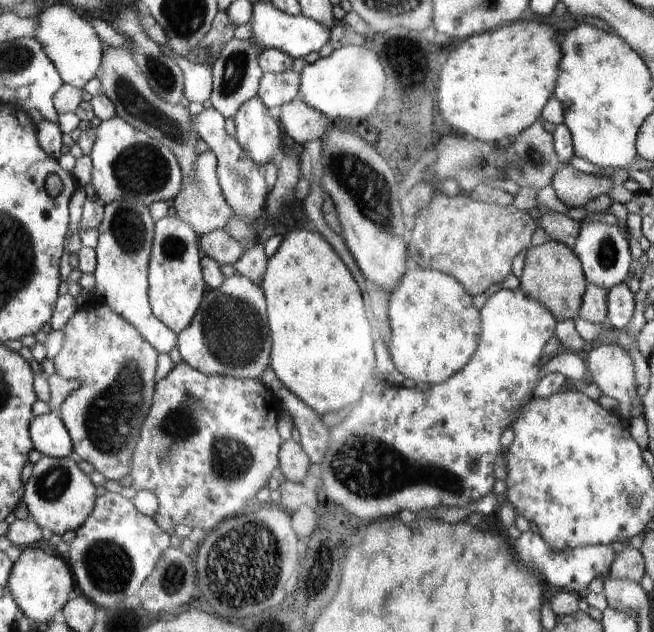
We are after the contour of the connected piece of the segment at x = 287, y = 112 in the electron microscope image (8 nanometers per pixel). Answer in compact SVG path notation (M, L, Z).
M300 98L283 104L280 110L279 122L283 132L300 146L312 140L322 140L333 125L324 113L304 104Z

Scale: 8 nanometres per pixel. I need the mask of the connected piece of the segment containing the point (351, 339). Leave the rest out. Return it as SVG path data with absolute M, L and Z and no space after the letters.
M297 229L288 233L275 254L268 259L265 270L264 281L260 284L265 294L267 302L267 319L271 328L271 353L270 353L270 368L279 378L282 386L292 391L304 404L307 404L314 412L317 412L321 417L328 412L336 412L343 410L348 406L355 405L362 396L366 387L376 379L376 359L374 354L374 341L377 337L375 323L371 315L364 308L364 300L362 294L352 278L352 274L348 272L348 268L344 266L344 262L338 258L338 254L332 250L332 246L322 237L317 230Z

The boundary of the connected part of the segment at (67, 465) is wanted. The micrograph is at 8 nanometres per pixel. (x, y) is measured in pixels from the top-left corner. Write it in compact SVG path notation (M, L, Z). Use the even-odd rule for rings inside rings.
M42 455L38 462L34 463L32 475L25 486L23 500L29 510L30 518L42 529L48 528L50 532L62 537L65 532L79 529L95 507L96 487L79 467L76 457L55 459Z

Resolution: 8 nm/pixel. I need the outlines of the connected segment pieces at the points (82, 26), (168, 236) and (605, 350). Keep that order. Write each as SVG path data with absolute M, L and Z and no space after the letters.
M65 1L46 4L38 14L37 21L38 26L33 37L42 45L43 51L60 73L64 83L83 89L90 79L98 76L104 42L100 40L84 15Z
M166 216L155 222L153 234L153 245L151 248L151 257L149 260L149 284L146 286L149 305L153 315L163 322L168 328L171 328L179 335L191 322L200 306L200 301L204 296L204 280L201 271L201 256L203 254L199 245L200 234L196 232L188 223L181 221L178 217Z
M598 343L584 356L589 374L601 394L614 398L618 402L617 414L629 420L632 398L637 394L630 353L618 345Z

